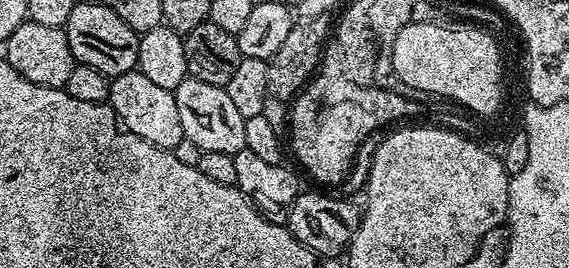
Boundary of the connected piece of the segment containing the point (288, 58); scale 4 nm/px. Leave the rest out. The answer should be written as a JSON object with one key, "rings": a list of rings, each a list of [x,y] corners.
{"rings":[[[328,17],[294,21],[291,32],[287,35],[287,41],[279,47],[279,52],[275,52],[275,56],[268,61],[267,96],[261,114],[267,116],[271,128],[275,128],[275,132],[279,135],[286,133],[293,99],[305,89],[323,61],[323,55],[326,53],[326,51],[324,52],[325,37],[328,34],[330,37],[331,34],[329,21]]]}

